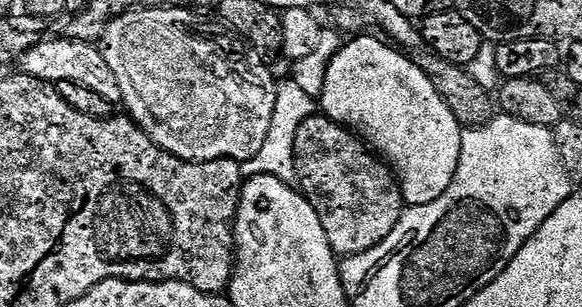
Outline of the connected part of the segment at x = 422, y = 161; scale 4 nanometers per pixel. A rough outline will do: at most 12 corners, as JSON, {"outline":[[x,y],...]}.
{"outline":[[385,39],[332,58],[321,111],[409,207],[452,186],[464,128]]}

